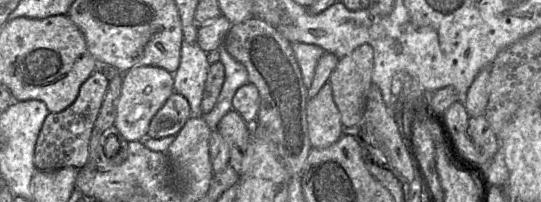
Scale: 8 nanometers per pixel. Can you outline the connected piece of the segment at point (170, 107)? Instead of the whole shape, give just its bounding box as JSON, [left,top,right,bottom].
[147,92,191,139]

